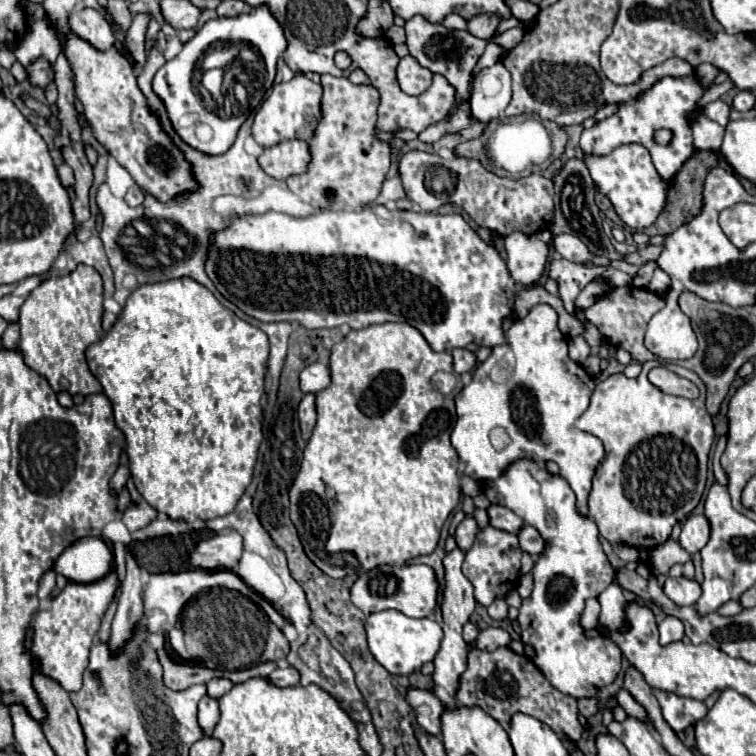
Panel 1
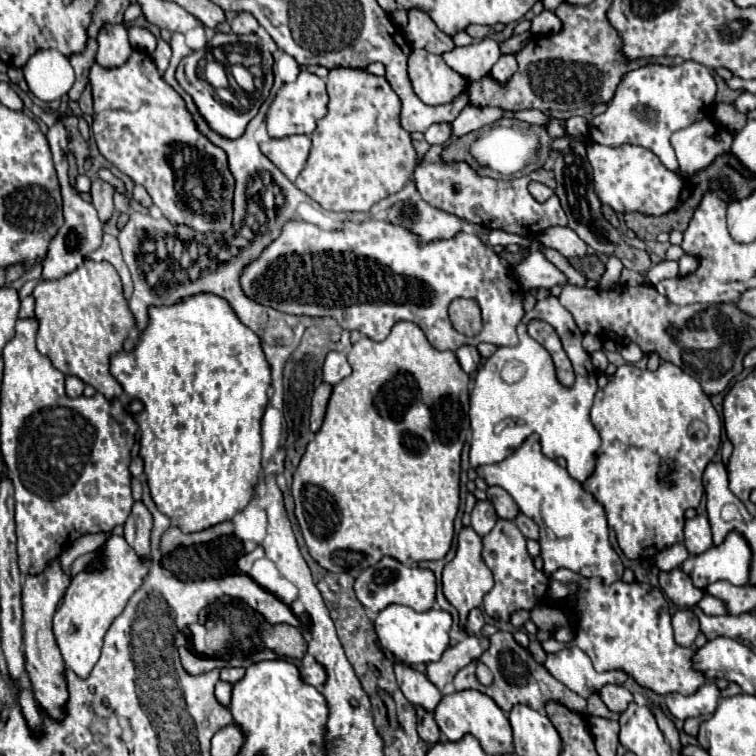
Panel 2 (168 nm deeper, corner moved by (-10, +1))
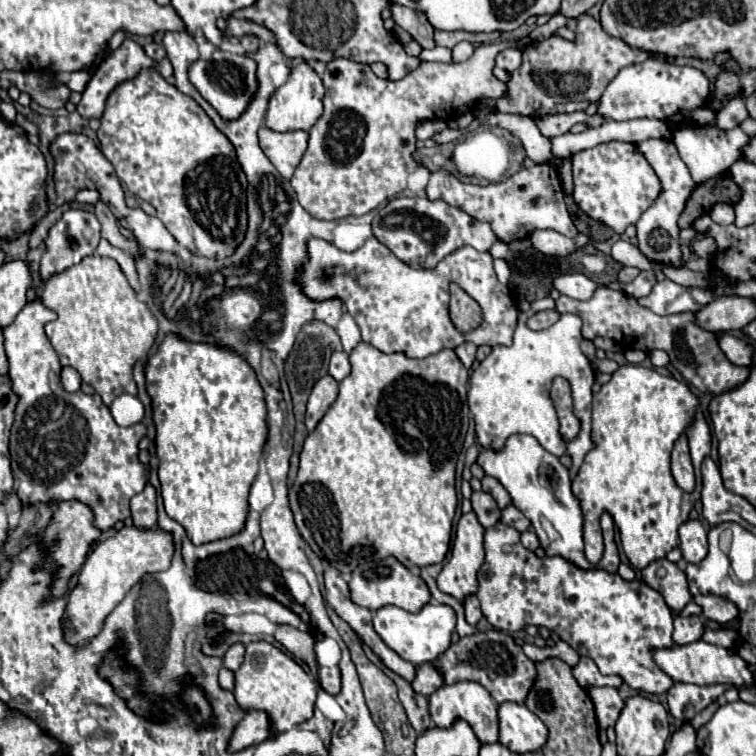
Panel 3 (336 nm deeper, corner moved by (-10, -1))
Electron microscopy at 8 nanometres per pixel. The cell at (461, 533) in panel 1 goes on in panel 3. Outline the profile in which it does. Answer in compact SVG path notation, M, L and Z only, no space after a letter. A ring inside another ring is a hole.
M472 491L472 509L482 527L492 527L500 521L500 509L494 503L494 497L486 491Z

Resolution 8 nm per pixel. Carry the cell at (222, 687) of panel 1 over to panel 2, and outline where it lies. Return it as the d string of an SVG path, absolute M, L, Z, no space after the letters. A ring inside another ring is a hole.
M232 667L232 669L222 669L220 671L220 679L230 683L230 685L238 683L242 677L244 677L244 669L242 667Z

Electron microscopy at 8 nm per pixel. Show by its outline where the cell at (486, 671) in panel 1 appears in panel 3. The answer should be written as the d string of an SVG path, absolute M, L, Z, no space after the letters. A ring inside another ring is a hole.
M484 631L474 633L468 637L460 637L458 643L452 643L438 659L432 661L438 671L442 671L444 683L452 685L458 681L476 681L496 699L496 703L514 701L524 703L534 679L536 679L536 667L534 663L524 655L522 647L514 643L514 639L504 631Z

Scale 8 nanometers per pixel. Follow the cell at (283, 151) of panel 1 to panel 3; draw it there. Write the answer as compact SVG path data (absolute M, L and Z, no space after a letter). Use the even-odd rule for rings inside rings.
M260 127L258 139L262 151L272 161L272 165L280 171L284 179L290 179L306 151L308 133L306 131L278 133L278 131L270 131L268 127Z

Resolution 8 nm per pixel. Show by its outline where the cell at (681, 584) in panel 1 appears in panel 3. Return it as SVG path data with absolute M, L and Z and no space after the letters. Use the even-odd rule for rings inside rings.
M658 559L658 561L650 563L648 567L644 567L642 569L642 579L644 579L646 585L650 585L658 593L662 593L666 605L672 611L682 611L684 605L692 599L692 595L688 591L688 581L686 581L684 571L680 571L678 565L668 561L668 559ZM658 567L666 569L666 577L664 579L656 577L656 569Z

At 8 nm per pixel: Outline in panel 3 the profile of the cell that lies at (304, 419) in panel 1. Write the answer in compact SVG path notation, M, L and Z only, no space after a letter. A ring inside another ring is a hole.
M324 375L322 379L318 379L318 383L312 387L312 393L308 397L306 406L306 427L308 431L314 431L318 421L324 417L324 413L336 401L336 397L338 397L338 383L330 375Z

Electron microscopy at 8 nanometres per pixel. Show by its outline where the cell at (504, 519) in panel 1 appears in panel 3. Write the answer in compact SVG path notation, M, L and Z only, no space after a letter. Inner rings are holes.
M484 475L484 479L482 479L482 491L488 491L496 499L500 509L504 509L510 503L510 495L502 487L502 483L498 483L498 479L490 479L488 475Z

